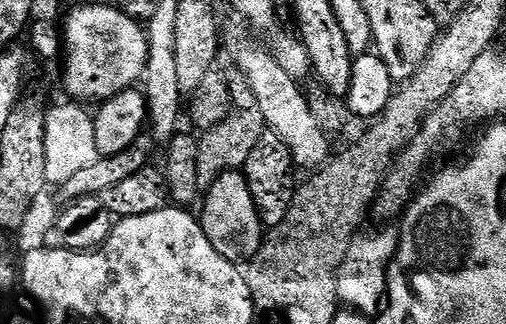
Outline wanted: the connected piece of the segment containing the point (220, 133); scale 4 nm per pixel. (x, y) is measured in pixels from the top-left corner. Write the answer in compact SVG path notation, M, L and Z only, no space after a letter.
M233 80L230 81L229 91L233 101L233 111L229 113L229 118L223 120L223 124L204 131L199 138L199 184L203 188L212 186L219 176L244 168L247 156L251 156L255 144L259 144L261 137L267 133L263 112L259 110L259 100L255 100L249 85L244 80Z

